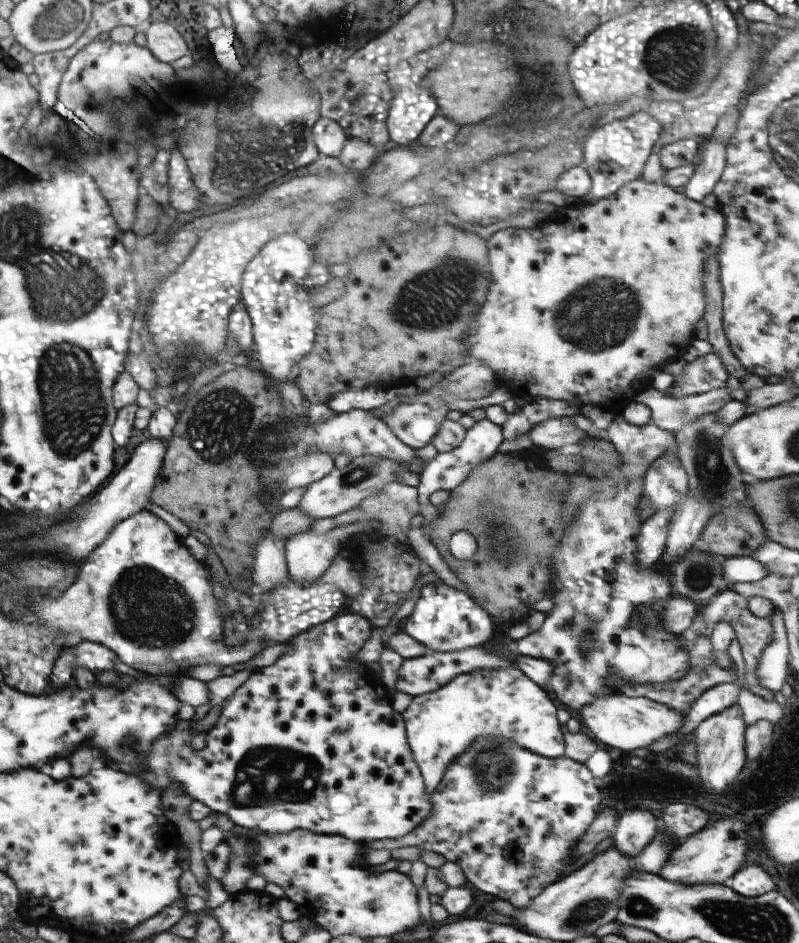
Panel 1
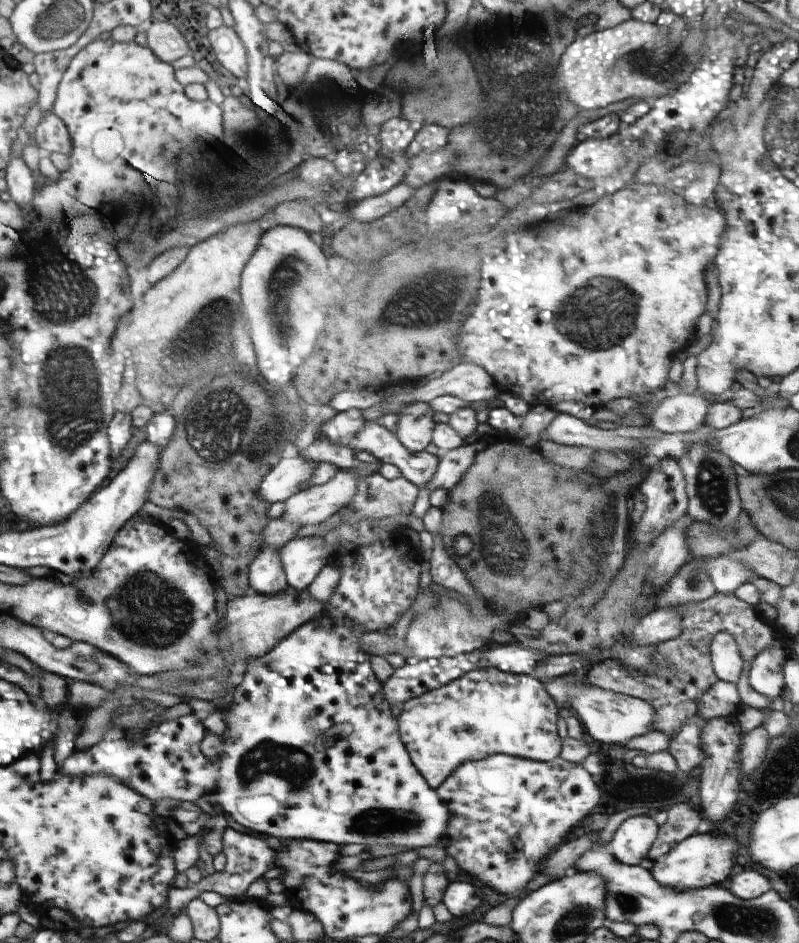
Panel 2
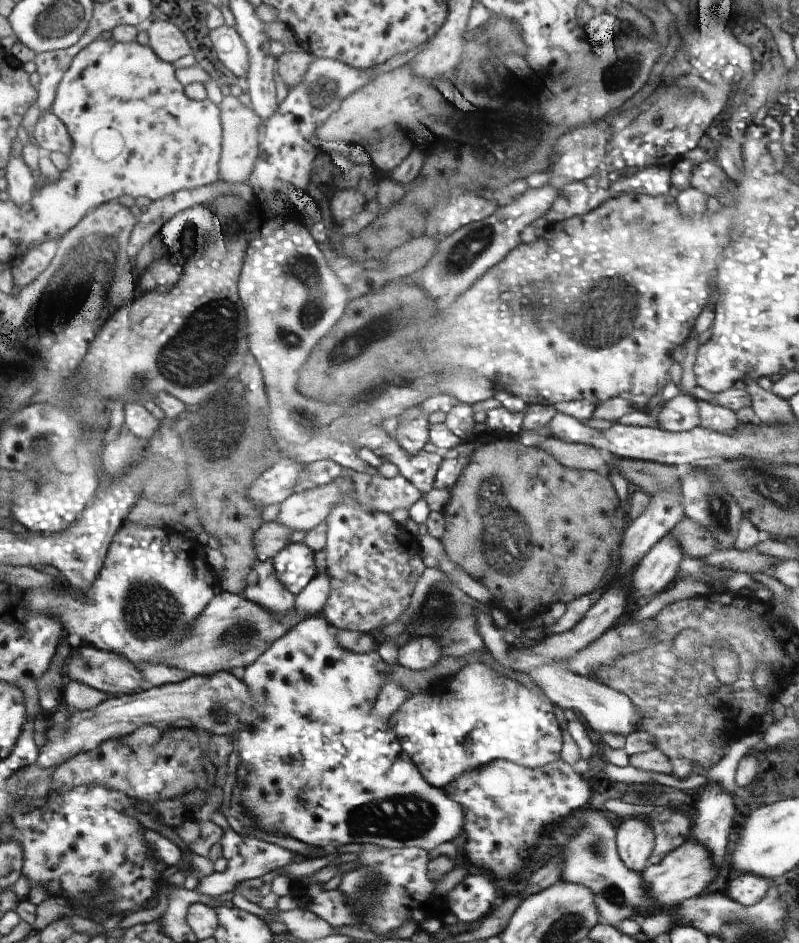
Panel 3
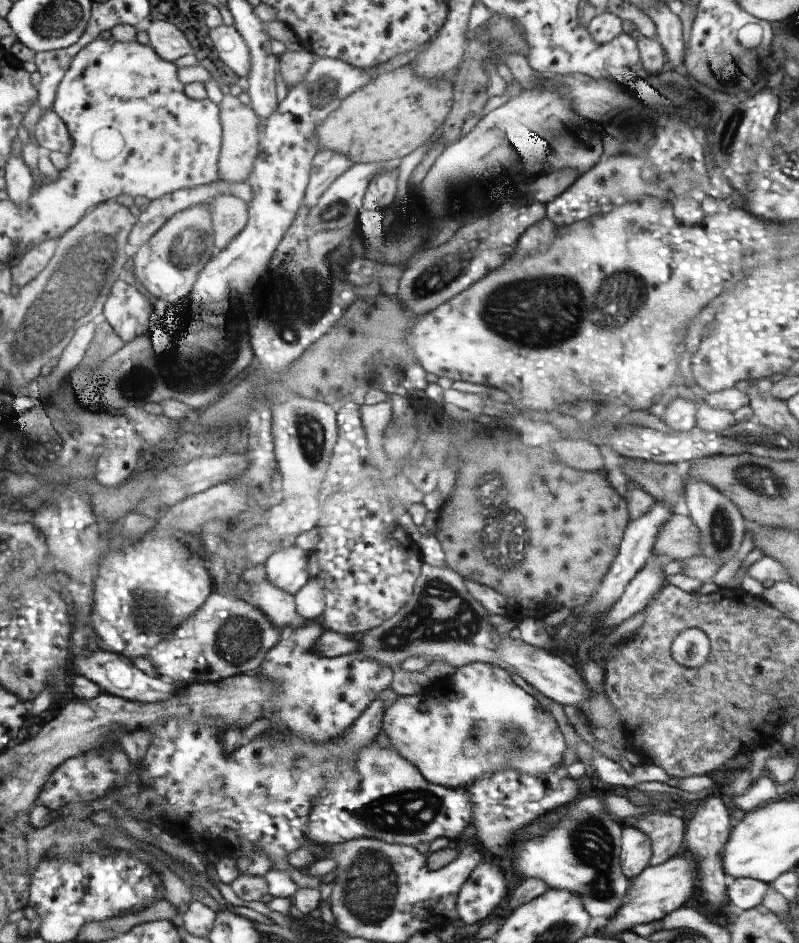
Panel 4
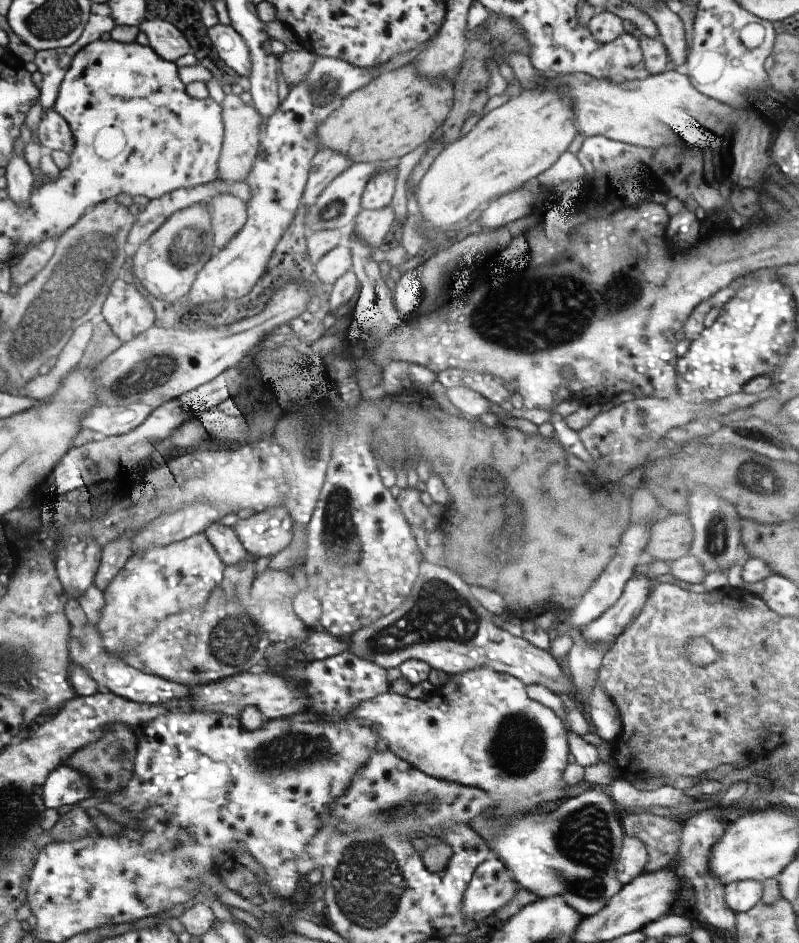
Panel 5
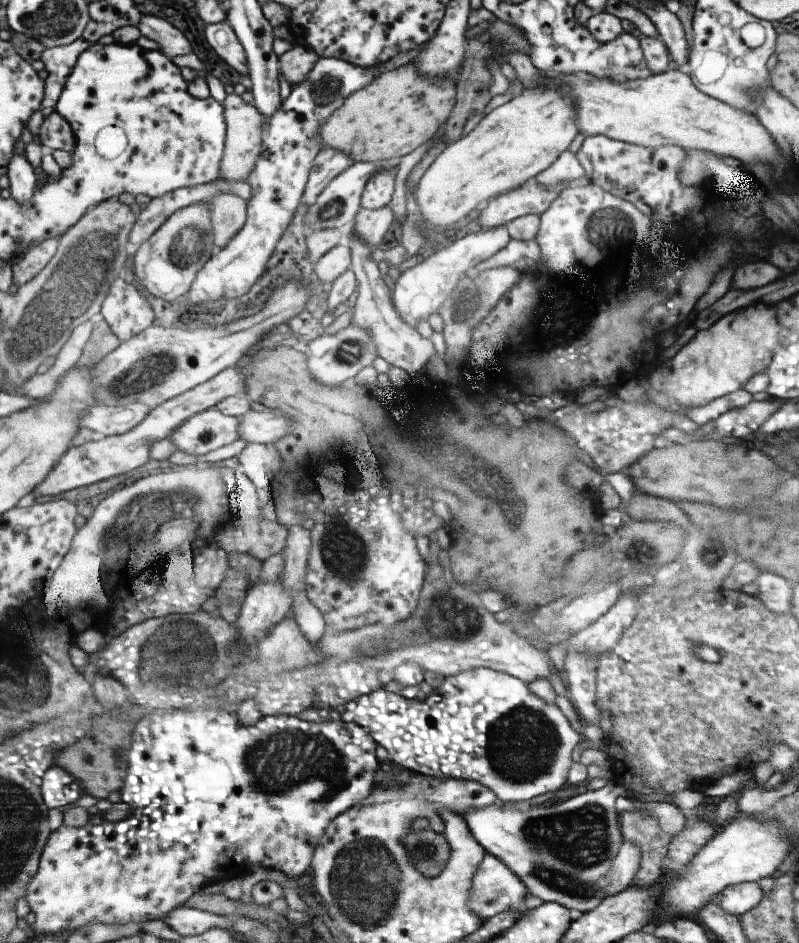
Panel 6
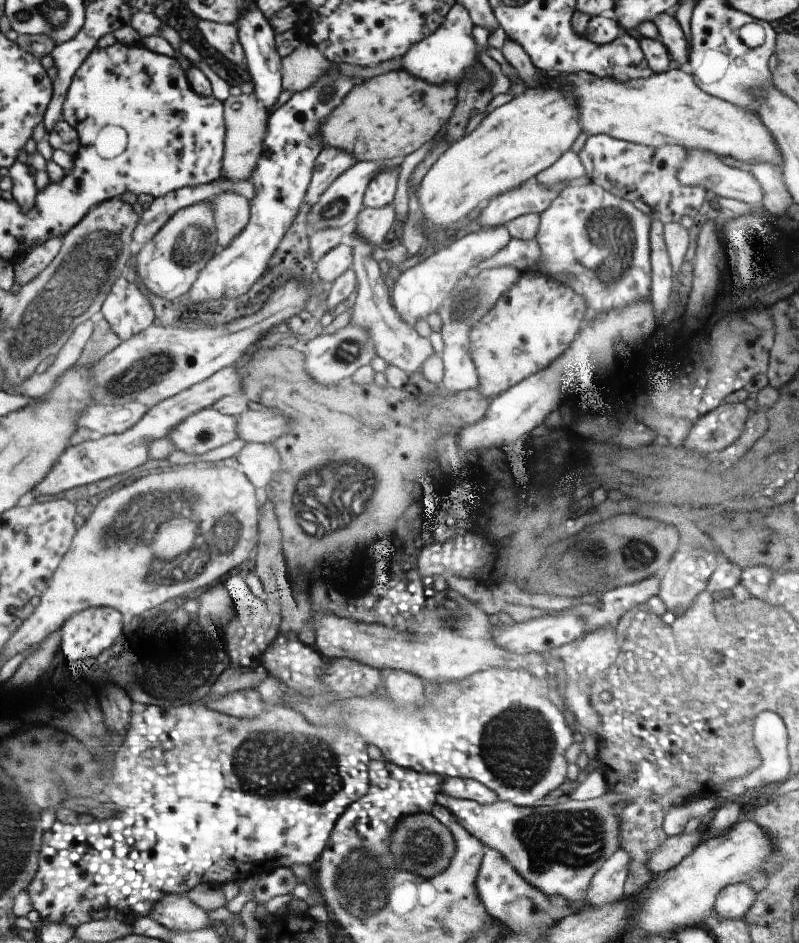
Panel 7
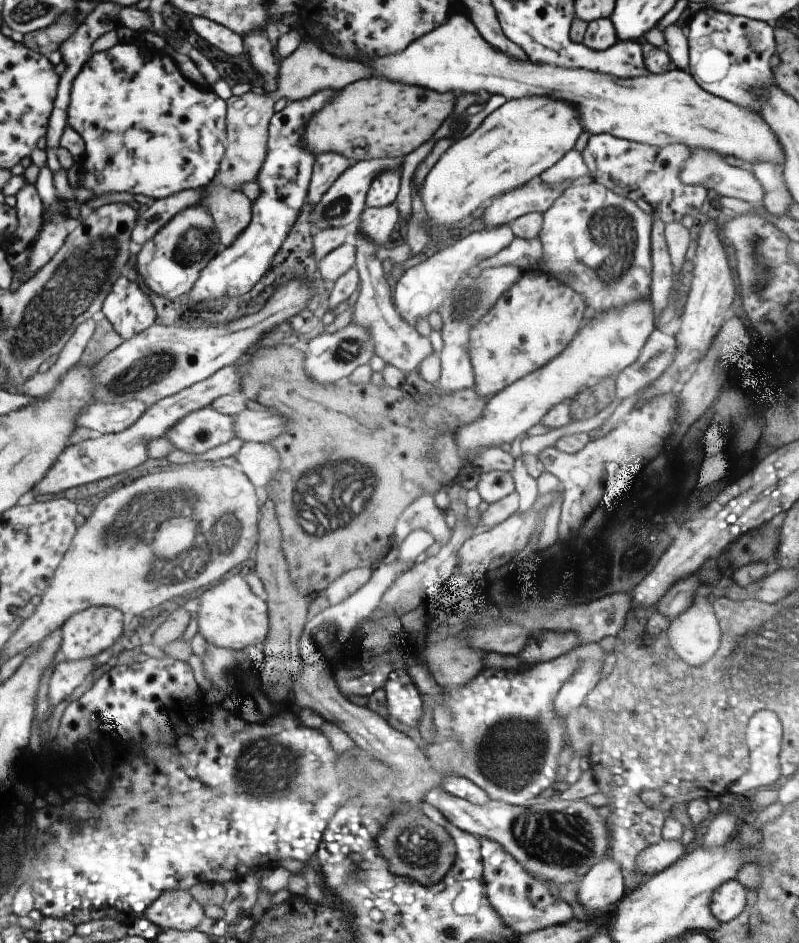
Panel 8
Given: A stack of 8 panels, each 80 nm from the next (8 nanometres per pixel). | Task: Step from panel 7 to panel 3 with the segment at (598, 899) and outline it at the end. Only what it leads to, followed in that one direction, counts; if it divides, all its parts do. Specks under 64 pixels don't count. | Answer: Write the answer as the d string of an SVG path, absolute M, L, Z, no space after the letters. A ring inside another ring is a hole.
M639 817L623 819L616 828L615 844L621 862L629 870L641 873L649 864L648 858L654 845L652 828Z

